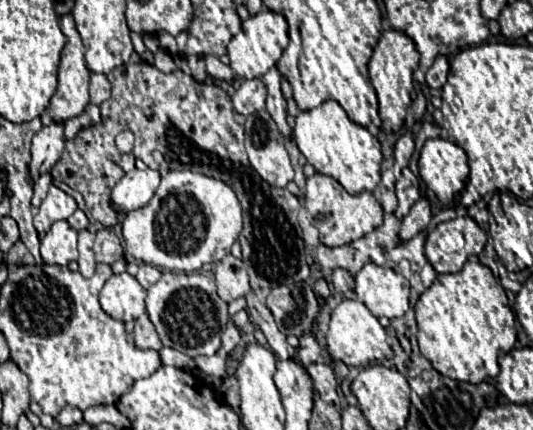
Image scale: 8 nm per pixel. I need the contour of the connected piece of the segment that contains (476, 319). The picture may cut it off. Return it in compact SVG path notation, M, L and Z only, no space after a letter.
M468 261L462 271L438 275L420 295L416 307L420 353L444 377L480 383L498 375L498 357L516 343L516 317L506 303L504 289L482 263Z

